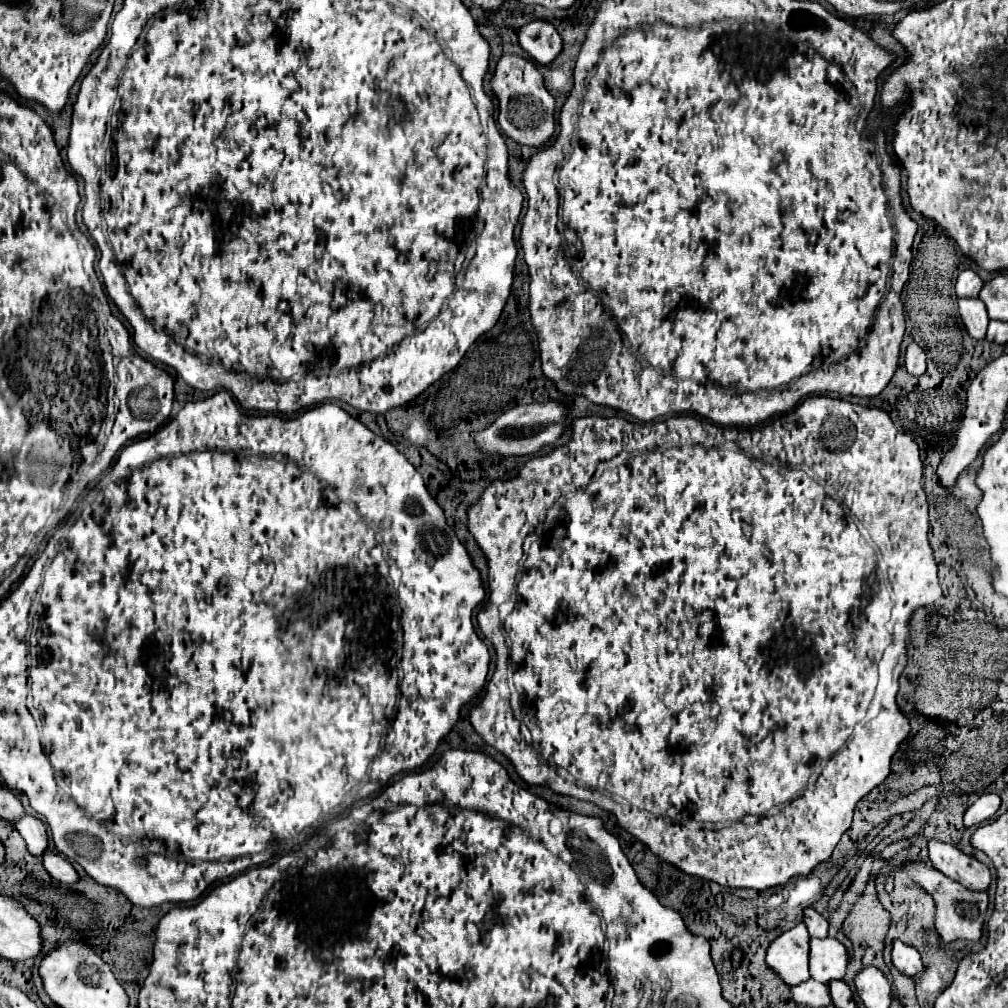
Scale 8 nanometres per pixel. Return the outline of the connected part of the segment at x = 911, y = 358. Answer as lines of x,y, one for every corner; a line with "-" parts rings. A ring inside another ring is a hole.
910,344
906,348
906,356
904,356
904,366
908,370
908,374
912,376
920,376
926,372
926,350
918,344

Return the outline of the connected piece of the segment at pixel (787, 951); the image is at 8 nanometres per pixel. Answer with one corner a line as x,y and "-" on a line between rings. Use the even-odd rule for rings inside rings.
800,922
770,942
766,966
778,974
788,986
796,986
810,978
808,974
808,942
810,934

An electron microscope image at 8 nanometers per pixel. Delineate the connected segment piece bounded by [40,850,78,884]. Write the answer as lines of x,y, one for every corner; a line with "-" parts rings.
46,850
46,854
42,854
40,860
42,860
46,872
48,872
52,878
56,878
58,882
66,882
66,884
78,882
76,870
74,870
72,864
70,864
66,858
62,858
60,854
54,854
54,852

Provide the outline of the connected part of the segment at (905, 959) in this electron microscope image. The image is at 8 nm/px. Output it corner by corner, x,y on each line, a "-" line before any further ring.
900,940
892,942
892,964
906,976
916,976
924,970
920,954
916,948
902,944

